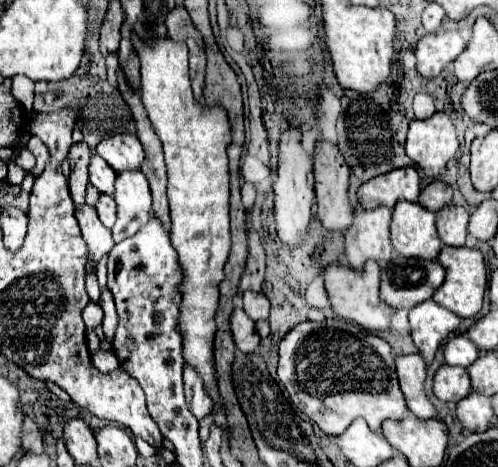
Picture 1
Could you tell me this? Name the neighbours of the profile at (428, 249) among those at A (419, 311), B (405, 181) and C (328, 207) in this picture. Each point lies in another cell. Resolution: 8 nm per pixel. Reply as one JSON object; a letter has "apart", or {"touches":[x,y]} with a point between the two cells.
{"A":"apart","B":{"touches":[403,199]},"C":"apart"}

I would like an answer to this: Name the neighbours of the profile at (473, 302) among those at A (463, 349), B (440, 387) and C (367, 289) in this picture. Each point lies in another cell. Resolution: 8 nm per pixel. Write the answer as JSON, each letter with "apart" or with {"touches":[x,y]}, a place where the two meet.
{"A":"apart","B":"apart","C":"apart"}

